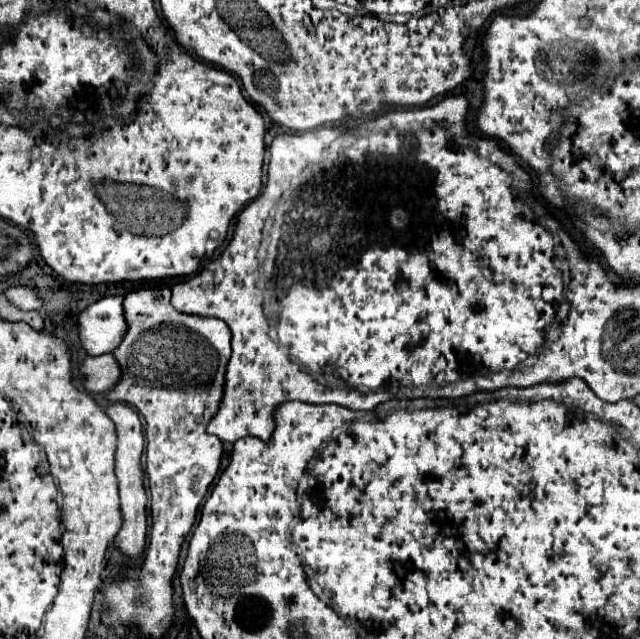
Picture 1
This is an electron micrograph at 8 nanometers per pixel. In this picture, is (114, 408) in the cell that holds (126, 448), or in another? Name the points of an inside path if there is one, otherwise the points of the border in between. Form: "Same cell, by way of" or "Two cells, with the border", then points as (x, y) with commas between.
Same cell, by way of (123, 427)

